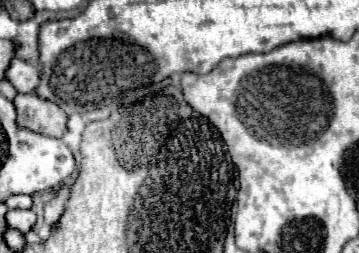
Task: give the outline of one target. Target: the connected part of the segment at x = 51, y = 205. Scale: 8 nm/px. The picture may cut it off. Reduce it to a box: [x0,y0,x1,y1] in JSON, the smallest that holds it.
[44,190,68,230]

